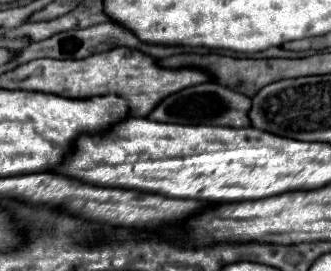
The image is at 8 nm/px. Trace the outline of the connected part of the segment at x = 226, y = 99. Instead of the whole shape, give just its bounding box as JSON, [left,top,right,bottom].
[147,83,251,127]

